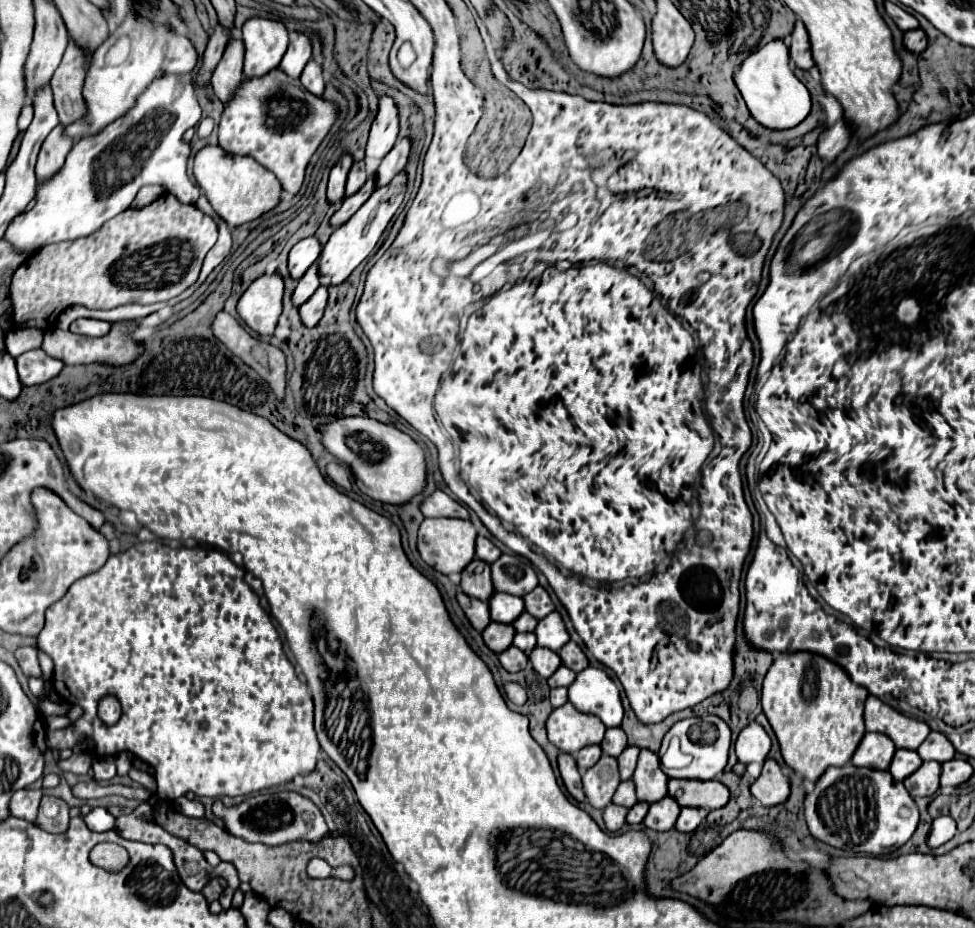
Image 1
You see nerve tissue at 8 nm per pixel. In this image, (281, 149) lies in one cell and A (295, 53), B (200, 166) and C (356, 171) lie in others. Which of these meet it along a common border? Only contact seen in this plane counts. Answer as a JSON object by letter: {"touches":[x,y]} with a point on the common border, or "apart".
{"A":{"touches":[285,75]},"B":{"touches":[256,162]},"C":"apart"}

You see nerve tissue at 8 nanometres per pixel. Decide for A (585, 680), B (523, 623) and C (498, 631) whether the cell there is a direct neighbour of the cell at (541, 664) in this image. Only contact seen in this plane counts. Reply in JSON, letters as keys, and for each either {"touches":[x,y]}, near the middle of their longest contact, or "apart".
{"A":"apart","B":"apart","C":"apart"}

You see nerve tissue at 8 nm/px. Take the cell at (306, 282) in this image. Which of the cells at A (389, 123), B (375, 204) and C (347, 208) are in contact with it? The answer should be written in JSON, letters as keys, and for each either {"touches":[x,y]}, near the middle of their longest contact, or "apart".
{"A":"apart","B":{"touches":[318,275]},"C":"apart"}

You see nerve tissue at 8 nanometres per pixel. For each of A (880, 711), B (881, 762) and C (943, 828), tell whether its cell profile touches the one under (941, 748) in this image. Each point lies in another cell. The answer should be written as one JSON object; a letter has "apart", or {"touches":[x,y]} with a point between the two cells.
{"A":{"touches":[924,740]},"B":"apart","C":"apart"}

